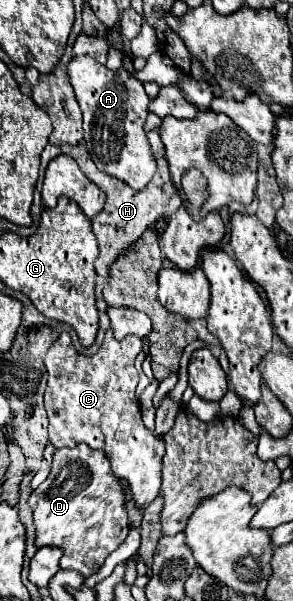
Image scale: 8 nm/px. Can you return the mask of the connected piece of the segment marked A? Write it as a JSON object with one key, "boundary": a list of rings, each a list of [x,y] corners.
{"boundary":[[[89,55],[73,57],[67,71],[83,111],[83,131],[91,159],[103,173],[125,181],[133,189],[143,189],[157,171],[157,161],[143,129],[149,113],[143,83],[125,69],[111,71]]]}

